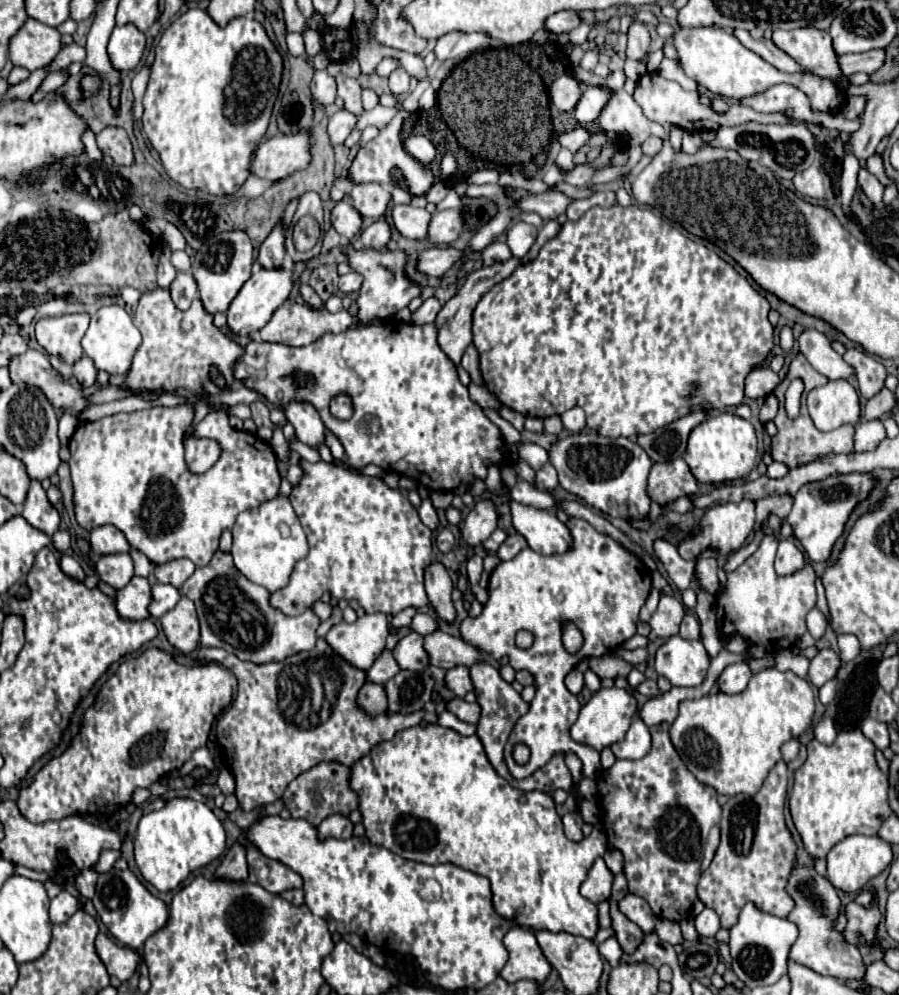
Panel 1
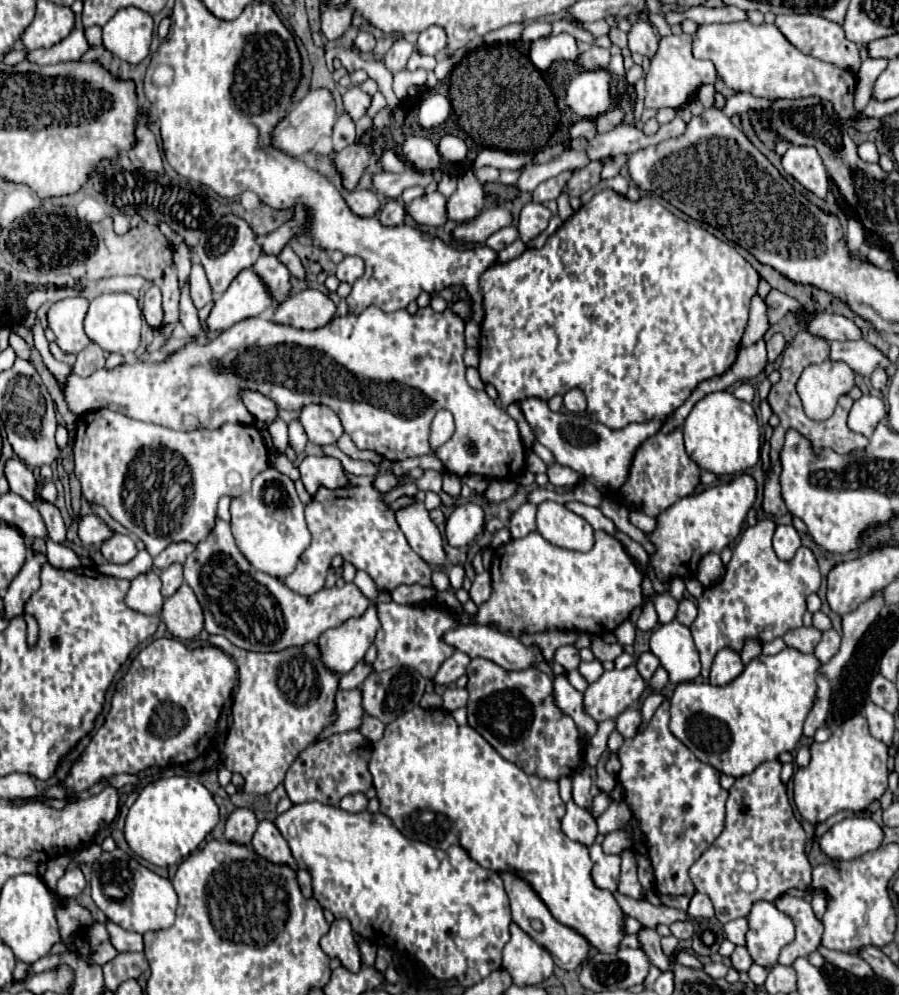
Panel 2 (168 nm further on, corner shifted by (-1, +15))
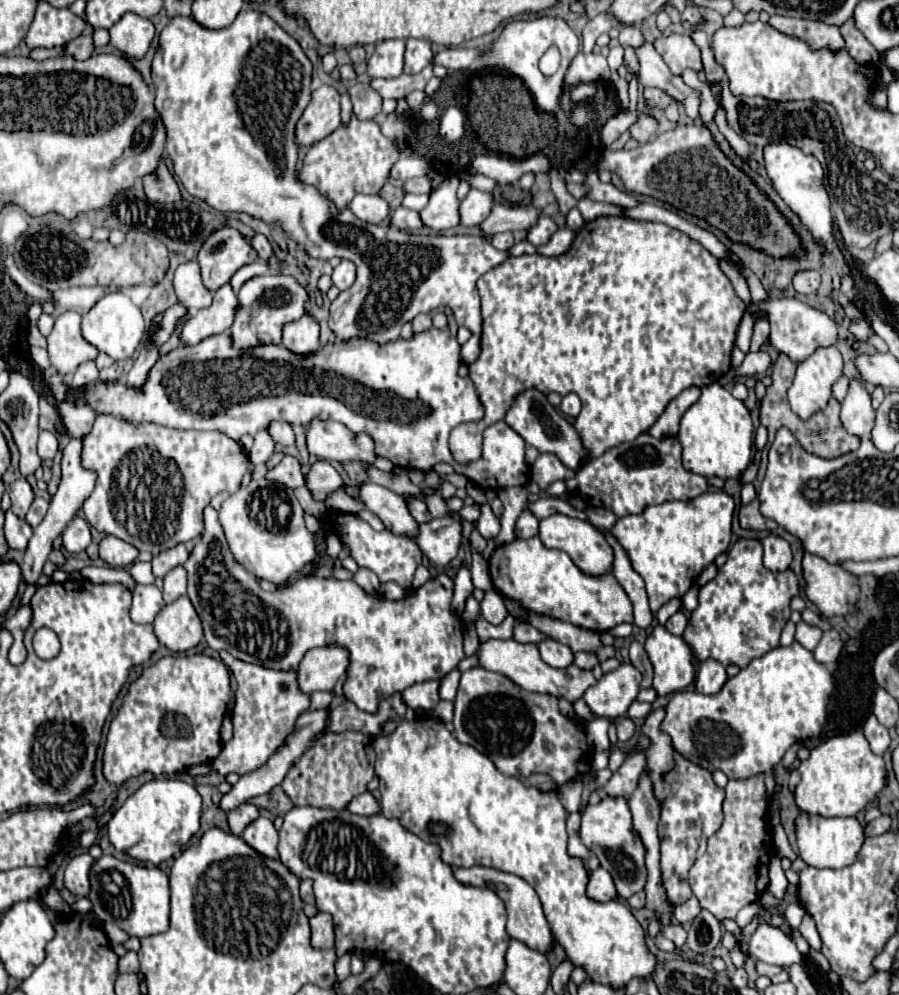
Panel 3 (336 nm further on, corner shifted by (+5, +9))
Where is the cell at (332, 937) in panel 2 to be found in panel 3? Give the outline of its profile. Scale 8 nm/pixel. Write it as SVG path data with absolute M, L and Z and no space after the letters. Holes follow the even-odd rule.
M319 912L311 922L311 946L317 950L331 950L335 948L335 922L329 914Z

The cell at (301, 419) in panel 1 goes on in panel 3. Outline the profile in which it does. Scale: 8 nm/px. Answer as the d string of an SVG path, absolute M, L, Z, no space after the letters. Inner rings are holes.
M315 418L307 426L307 448L313 456L323 460L359 460L359 462L375 462L373 442L367 434L359 434L357 438L339 422Z

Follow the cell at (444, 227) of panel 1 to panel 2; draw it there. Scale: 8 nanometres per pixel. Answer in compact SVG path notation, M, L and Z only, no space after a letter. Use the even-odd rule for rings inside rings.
M465 172L459 178L457 192L447 202L447 216L449 220L459 224L469 222L475 216L479 216L479 212L483 210L483 202L485 202L483 184L477 182L473 172Z

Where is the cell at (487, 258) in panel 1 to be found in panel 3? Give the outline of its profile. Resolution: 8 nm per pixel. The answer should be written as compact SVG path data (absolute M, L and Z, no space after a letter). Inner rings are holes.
M501 232L501 234L495 234L491 238L491 244L497 248L497 250L507 250L513 246L513 234L511 232Z

